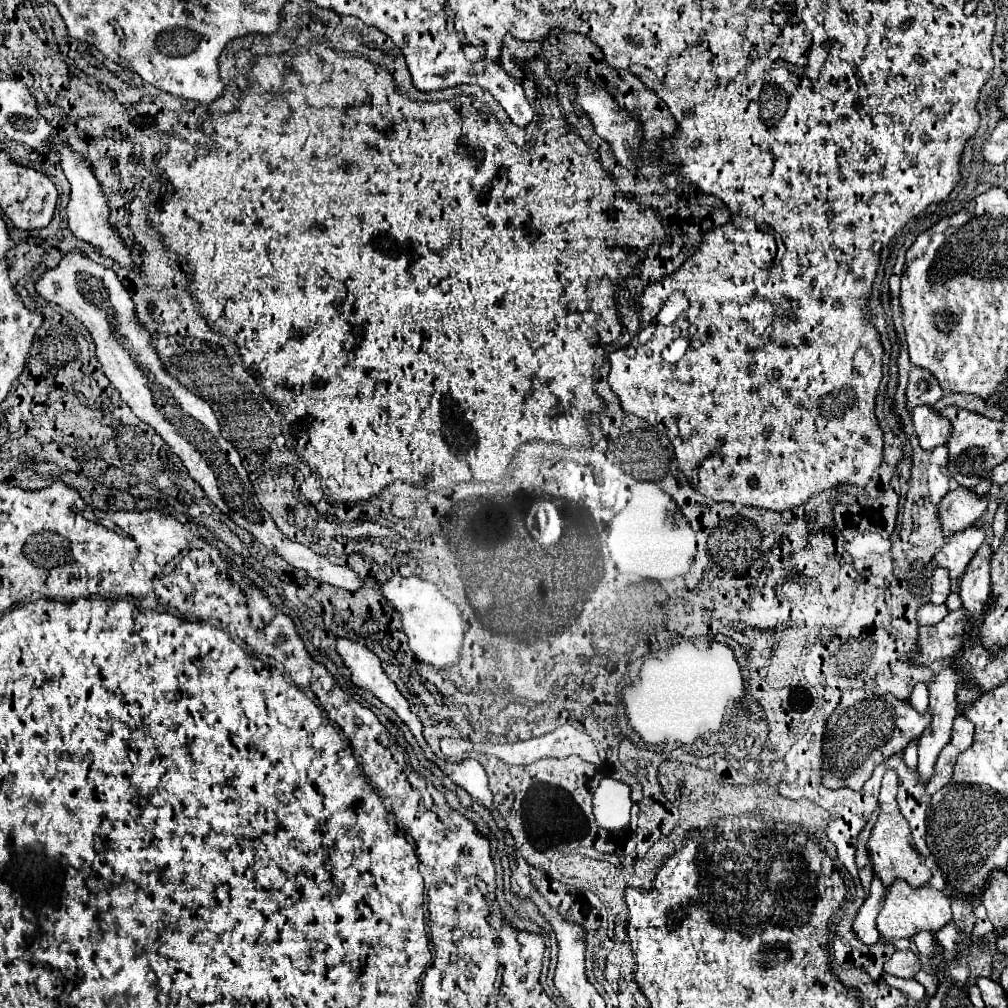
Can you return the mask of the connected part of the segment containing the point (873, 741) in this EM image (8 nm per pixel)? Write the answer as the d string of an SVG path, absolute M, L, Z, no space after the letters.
M844 690L836 710L826 720L822 744L822 786L830 790L850 788L858 792L880 762L900 754L912 740L918 740L930 722L930 708L924 714L916 712L908 700L898 700L890 692L876 694L870 690Z

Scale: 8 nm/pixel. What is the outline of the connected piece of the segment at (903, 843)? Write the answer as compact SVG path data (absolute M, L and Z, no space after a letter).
M888 770L886 776L882 778L882 790L880 790L880 798L878 798L880 814L878 814L878 820L874 822L866 848L868 848L870 862L872 862L872 872L874 872L874 876L878 876L882 880L884 886L888 886L888 882L894 882L896 878L904 878L912 888L920 888L930 880L930 870L926 866L926 858L922 854L918 854L914 848L910 826L904 820L904 816L900 814L898 804L896 804L896 790L898 790L898 776L896 776L896 772Z

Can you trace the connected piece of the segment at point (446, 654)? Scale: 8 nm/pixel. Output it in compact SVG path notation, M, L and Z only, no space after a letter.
M392 576L384 584L380 584L380 592L388 604L400 614L402 630L408 636L408 646L422 662L434 664L436 668L456 664L462 646L462 618L458 608L442 596L436 584L420 580L420 578L402 578Z

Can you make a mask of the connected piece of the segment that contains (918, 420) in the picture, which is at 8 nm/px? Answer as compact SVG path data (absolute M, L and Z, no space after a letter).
M916 406L912 410L912 424L922 450L932 450L948 440L948 420L940 418L930 406Z

